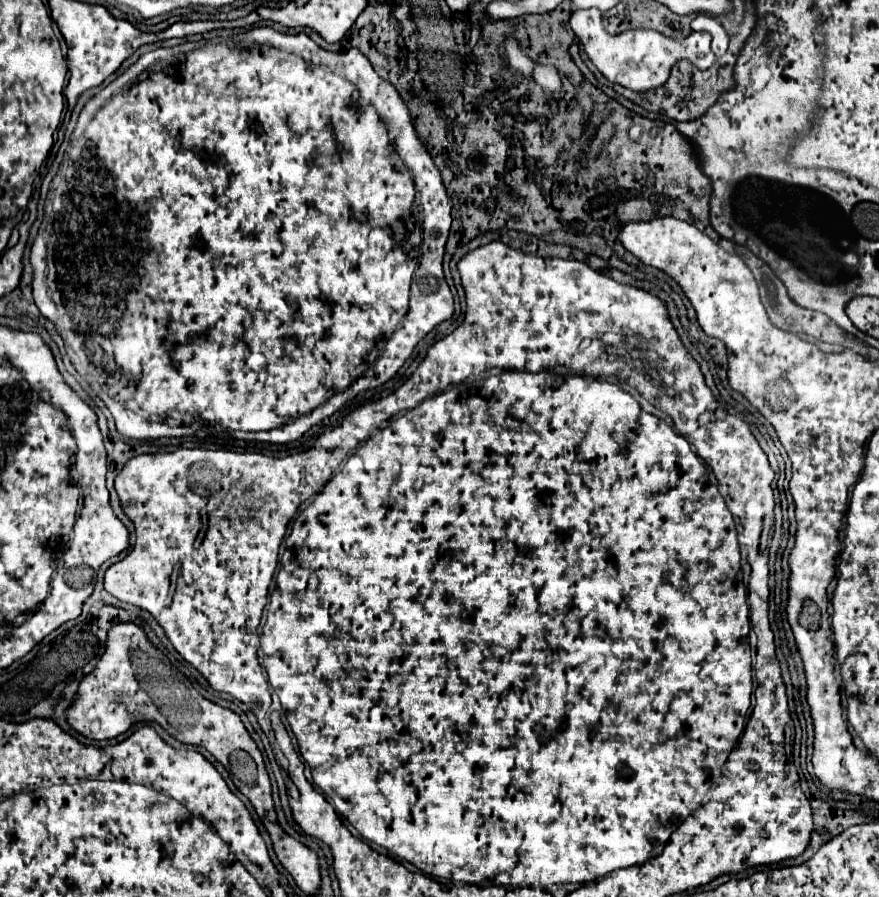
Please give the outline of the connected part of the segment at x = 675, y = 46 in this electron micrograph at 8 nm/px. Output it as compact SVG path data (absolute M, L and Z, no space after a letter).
M574 10L570 18L570 28L584 44L586 54L592 64L616 84L622 84L634 92L646 92L656 86L662 86L668 80L672 64L680 60L690 60L700 70L710 68L716 62L716 56L710 48L712 36L708 32L692 32L688 38L674 40L661 33L647 29L630 29L619 35L610 35L602 30L602 14L596 10Z

